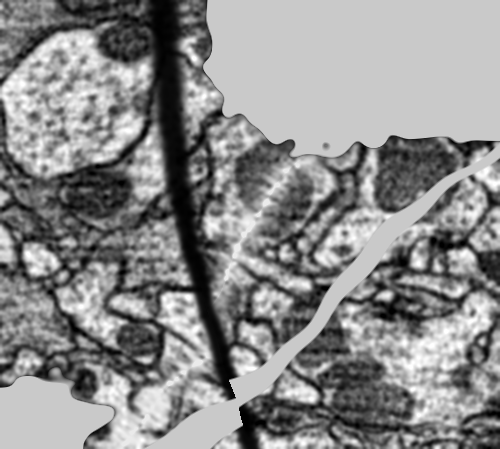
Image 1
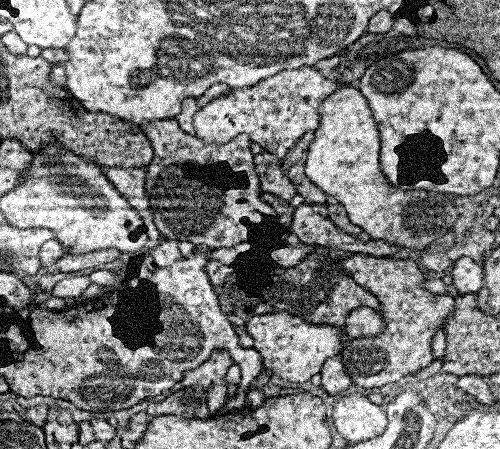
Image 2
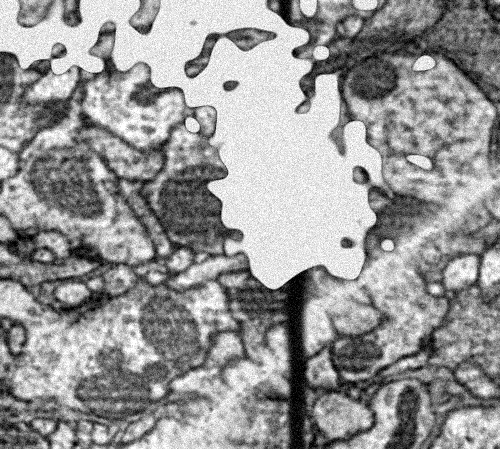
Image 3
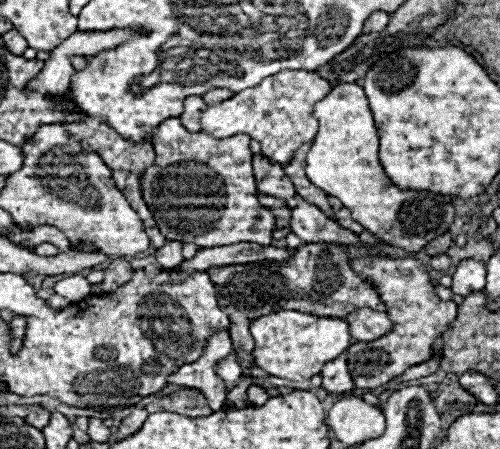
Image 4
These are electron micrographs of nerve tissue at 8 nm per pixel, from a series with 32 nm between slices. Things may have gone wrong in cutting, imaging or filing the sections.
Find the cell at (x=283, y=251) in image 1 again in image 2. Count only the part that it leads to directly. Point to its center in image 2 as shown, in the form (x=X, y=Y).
(x=166, y=253)

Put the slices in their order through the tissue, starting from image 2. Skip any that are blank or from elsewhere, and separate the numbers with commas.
2, 4, 3, 1

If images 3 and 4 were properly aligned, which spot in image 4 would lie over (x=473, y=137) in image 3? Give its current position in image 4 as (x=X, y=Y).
(x=488, y=131)

